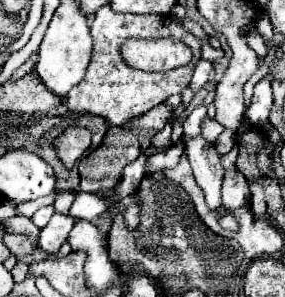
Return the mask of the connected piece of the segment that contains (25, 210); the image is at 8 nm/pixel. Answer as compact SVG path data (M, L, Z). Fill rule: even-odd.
M54 195L36 199L36 201L30 201L30 203L20 203L20 205L16 205L16 215L20 215L20 217L30 217L38 207L48 205L48 203L52 203L52 201L54 201Z

